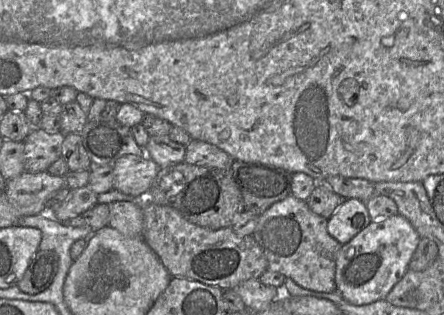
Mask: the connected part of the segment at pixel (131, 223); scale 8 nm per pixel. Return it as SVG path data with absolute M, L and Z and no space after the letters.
M115 201L109 204L109 226L128 237L142 237L142 204L134 201Z

